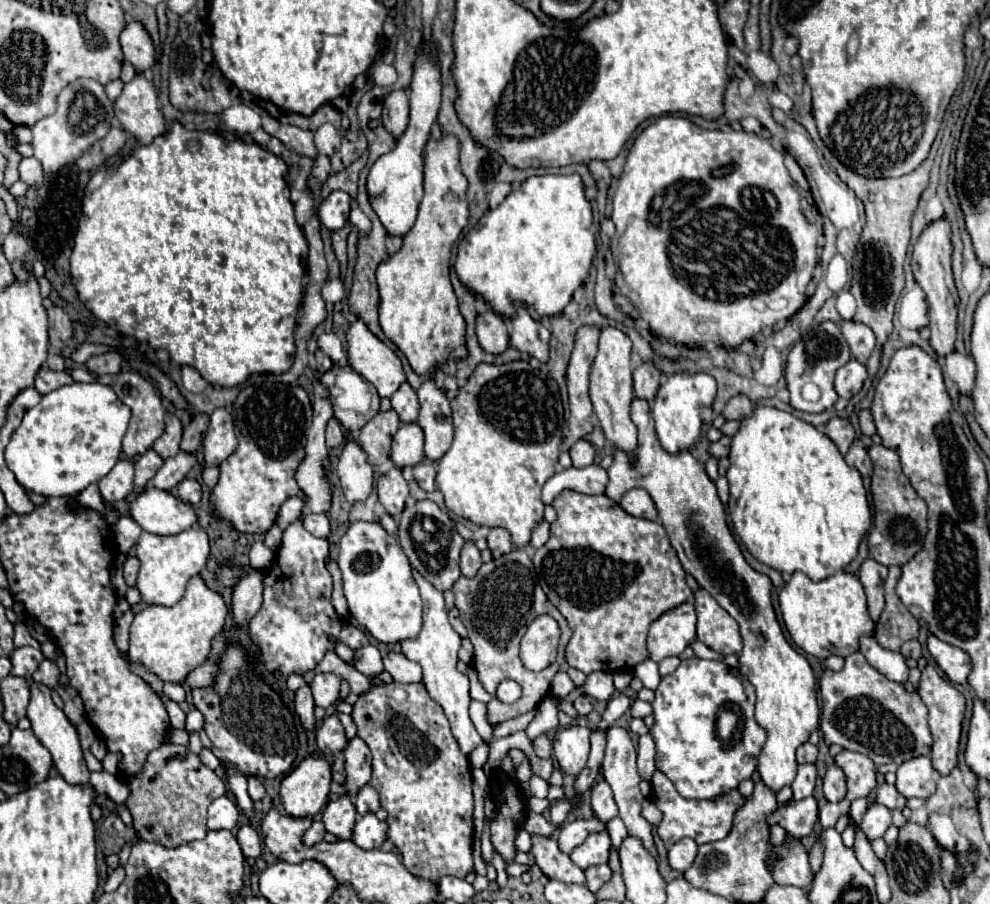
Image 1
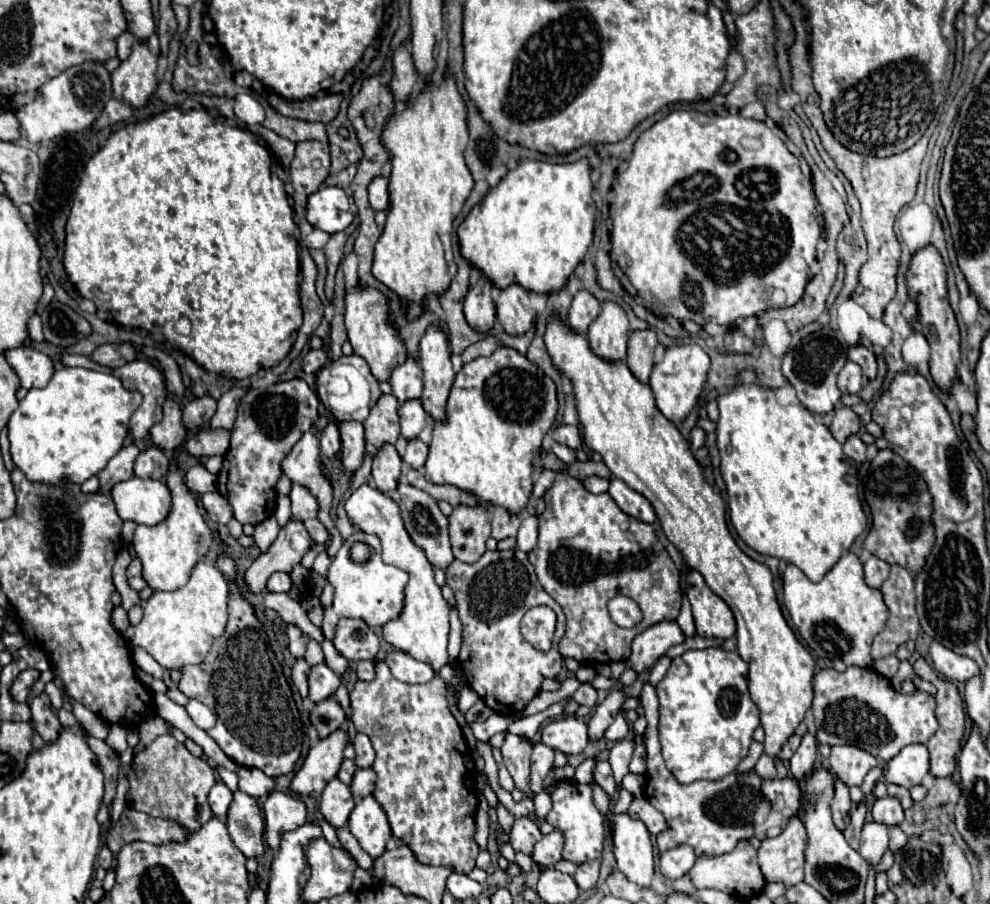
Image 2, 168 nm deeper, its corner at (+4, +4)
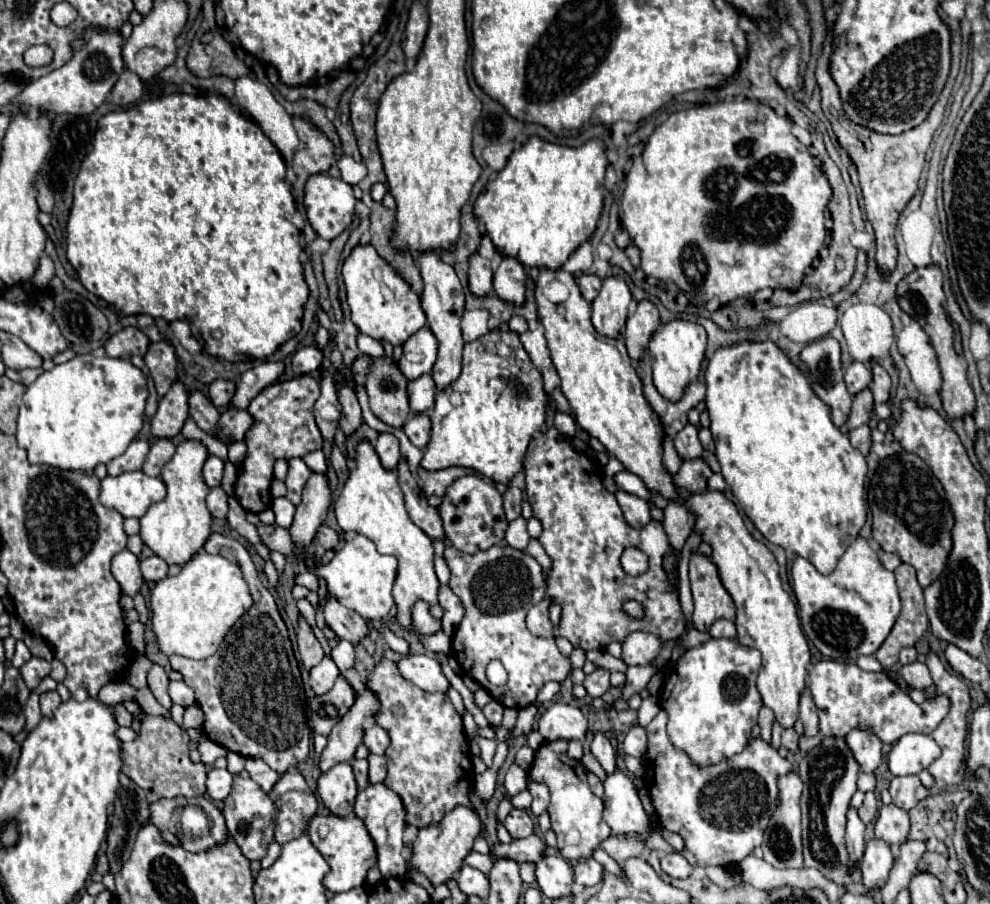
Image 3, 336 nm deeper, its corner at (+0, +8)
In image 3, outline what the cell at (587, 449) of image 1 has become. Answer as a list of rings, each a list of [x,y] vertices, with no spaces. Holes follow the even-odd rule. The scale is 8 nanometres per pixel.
[[[557,413],[555,415],[555,429],[561,433],[561,435],[567,435],[567,437],[573,437],[575,435],[575,419],[567,413]]]

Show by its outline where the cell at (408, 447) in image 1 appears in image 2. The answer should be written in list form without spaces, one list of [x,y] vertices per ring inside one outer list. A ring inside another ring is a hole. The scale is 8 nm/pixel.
[[[409,399],[407,403],[403,403],[399,407],[399,417],[401,417],[401,435],[405,439],[415,439],[429,419],[419,399]]]

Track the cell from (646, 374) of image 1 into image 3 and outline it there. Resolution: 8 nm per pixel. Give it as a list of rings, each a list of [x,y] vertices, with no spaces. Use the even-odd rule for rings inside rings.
[[[641,301],[635,305],[635,313],[627,319],[627,327],[625,327],[625,347],[629,351],[629,357],[633,361],[641,361],[647,345],[653,337],[653,333],[659,329],[661,321],[659,321],[659,313],[657,307],[649,301]]]

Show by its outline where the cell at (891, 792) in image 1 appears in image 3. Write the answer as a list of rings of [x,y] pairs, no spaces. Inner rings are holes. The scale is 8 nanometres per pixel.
[[[883,805],[875,823],[875,837],[887,841],[889,845],[899,845],[909,835],[909,815],[897,805]]]

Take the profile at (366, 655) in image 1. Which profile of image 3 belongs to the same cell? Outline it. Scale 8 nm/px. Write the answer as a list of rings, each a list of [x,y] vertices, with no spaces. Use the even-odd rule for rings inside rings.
[[[335,599],[327,601],[323,613],[325,613],[327,625],[337,633],[337,637],[347,639],[351,645],[361,643],[371,633],[369,621],[365,617],[361,617],[359,613],[343,607]]]

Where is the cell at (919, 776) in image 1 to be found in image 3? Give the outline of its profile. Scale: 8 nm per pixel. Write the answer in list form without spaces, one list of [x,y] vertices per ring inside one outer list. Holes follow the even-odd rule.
[[[909,733],[903,735],[889,753],[889,771],[895,777],[919,775],[941,755],[939,745],[931,735]]]

